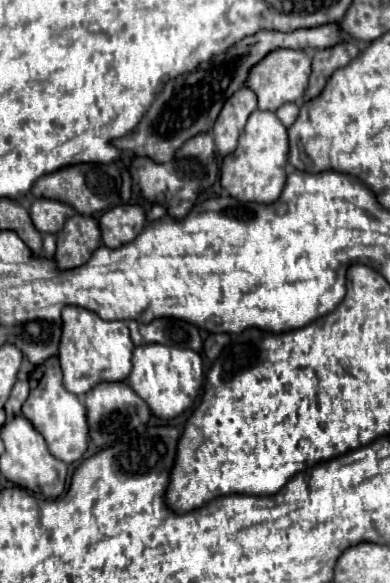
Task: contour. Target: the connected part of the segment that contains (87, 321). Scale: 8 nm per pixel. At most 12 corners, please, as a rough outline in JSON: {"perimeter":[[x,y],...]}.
{"perimeter":[[62,310],[64,388],[86,394],[124,380],[134,344],[126,322]]}

